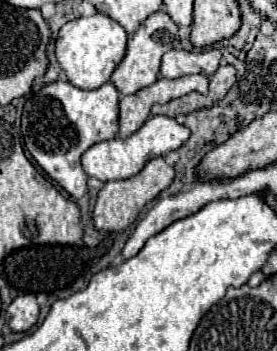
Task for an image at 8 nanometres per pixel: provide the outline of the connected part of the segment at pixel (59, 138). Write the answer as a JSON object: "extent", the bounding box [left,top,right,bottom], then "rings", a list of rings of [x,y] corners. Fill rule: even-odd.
{"extent":[24,81,120,199],"rings":[[[54,81],[28,97],[24,103],[24,147],[34,157],[34,161],[74,199],[80,199],[88,191],[88,177],[80,165],[82,153],[100,141],[114,139],[118,133],[118,101],[120,95],[112,83],[84,91],[68,81]]]}

